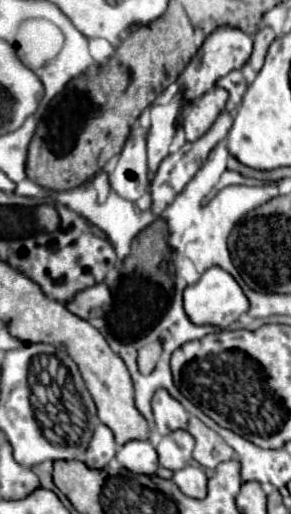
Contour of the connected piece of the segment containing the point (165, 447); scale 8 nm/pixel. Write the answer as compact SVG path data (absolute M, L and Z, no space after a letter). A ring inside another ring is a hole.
M178 430L174 434L168 434L156 446L158 464L176 472L186 466L186 462L192 456L192 450L194 450L194 438L190 438L188 432Z

